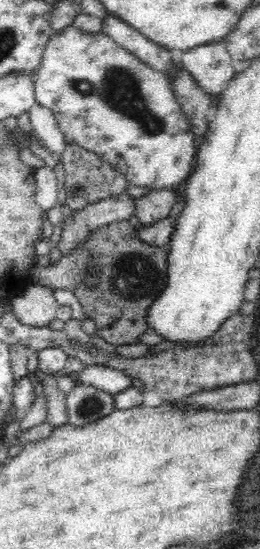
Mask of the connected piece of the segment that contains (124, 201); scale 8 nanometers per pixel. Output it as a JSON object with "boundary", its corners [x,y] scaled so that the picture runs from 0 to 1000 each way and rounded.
{"boundary":[[[485,346],[450,357],[396,361],[365,372],[338,372],[327,379],[281,384],[277,393],[250,397],[231,412],[235,435],[223,452],[238,463],[315,446],[346,424],[388,412],[488,401],[519,390],[515,361]]]}

